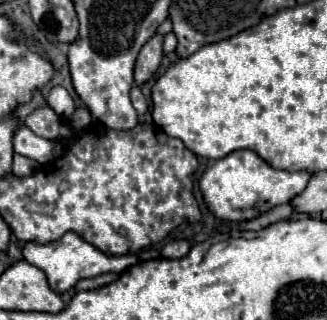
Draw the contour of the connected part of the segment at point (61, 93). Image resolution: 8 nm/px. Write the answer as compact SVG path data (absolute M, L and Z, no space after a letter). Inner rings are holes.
M52 87L48 93L48 105L62 117L70 117L74 113L74 101L64 87Z

